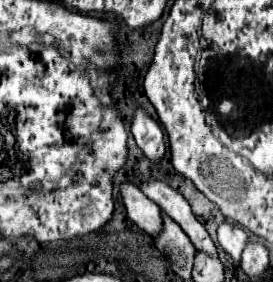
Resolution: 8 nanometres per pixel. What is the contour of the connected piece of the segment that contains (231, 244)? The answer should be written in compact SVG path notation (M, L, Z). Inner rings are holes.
M220 223L218 225L218 241L220 241L222 249L238 261L244 245L248 241L248 233L234 223Z

